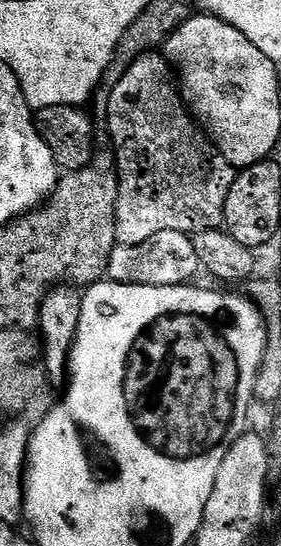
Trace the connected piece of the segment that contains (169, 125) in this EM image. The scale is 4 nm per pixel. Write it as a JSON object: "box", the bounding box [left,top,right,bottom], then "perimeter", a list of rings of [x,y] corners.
{"box":[105,53,237,245],"perimeter":[[[159,53],[137,56],[110,92],[105,126],[119,170],[115,206],[116,240],[125,245],[141,245],[141,241],[149,241],[153,233],[194,233],[222,228],[225,197],[229,197],[237,171],[229,161],[225,161],[225,157],[221,157],[215,144],[193,118],[180,88],[173,82],[173,72],[166,58]]]}

